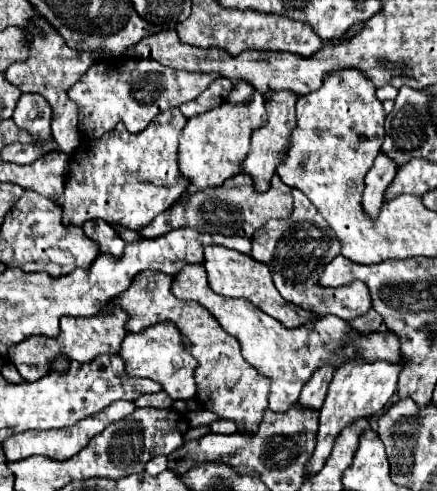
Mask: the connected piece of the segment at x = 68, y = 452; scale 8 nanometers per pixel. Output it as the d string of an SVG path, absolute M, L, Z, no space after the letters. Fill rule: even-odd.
M117 401L117 403L111 403L109 409L101 411L101 415L93 415L89 419L81 419L79 423L75 423L75 427L65 427L65 429L47 429L47 431L23 431L21 435L9 435L5 441L3 441L3 451L7 455L7 461L17 461L17 457L25 459L29 455L43 455L43 457L49 457L49 459L57 459L57 461L65 461L65 459L71 459L73 455L77 455L87 443L89 439L93 439L95 435L99 435L107 425L119 421L119 419L125 419L131 411L135 409L135 405L131 401Z

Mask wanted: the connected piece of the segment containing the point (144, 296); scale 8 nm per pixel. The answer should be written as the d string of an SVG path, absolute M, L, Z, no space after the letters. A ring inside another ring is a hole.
M141 271L141 275L135 275L133 283L129 285L129 289L125 289L117 299L115 303L119 307L123 307L129 315L129 321L127 321L127 329L131 333L137 333L145 327L151 327L151 325L157 325L157 323L163 323L163 321L171 321L173 325L177 325L189 353L197 359L199 367L195 369L195 381L197 381L197 395L195 395L195 401L199 407L203 409L209 409L213 411L215 415L219 415L221 419L229 419L233 421L237 427L239 427L239 433L253 433L257 431L259 423L261 423L261 417L263 417L263 411L267 409L267 395L269 395L269 387L271 387L271 381L261 375L253 365L245 363L241 351L239 351L239 343L237 339L233 339L231 335L227 335L221 325L217 323L217 319L199 303L195 301L179 301L177 297L171 295L169 287L171 287L171 281L173 277L171 275L161 275L161 271Z

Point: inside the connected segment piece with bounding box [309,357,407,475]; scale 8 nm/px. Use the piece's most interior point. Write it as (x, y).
(359, 389)

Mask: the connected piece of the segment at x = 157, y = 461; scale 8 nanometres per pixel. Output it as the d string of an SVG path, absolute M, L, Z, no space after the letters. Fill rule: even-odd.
M159 455L159 457L153 457L149 463L145 463L145 471L151 473L151 475L159 475L161 471L167 469L167 457L165 455Z

